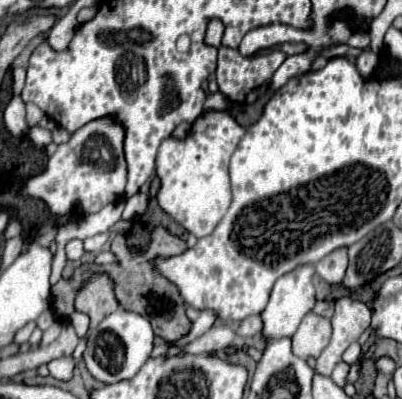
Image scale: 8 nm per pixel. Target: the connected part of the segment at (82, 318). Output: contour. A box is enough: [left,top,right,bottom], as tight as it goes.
[67,313,89,337]

